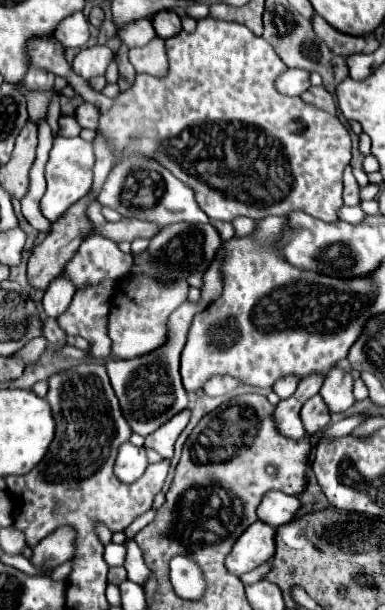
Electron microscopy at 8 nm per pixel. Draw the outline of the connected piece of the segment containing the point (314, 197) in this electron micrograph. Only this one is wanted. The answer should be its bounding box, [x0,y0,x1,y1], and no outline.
[28,16,350,222]

